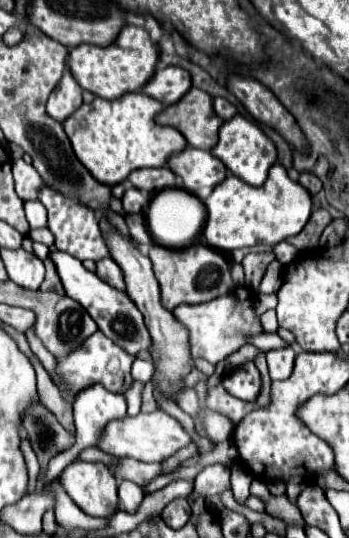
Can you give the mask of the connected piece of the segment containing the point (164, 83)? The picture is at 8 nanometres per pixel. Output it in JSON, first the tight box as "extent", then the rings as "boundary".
{"extent":[143,67,191,107],"boundary":[[[157,67],[143,93],[157,99],[165,107],[177,103],[191,87],[191,75],[181,67]]]}

